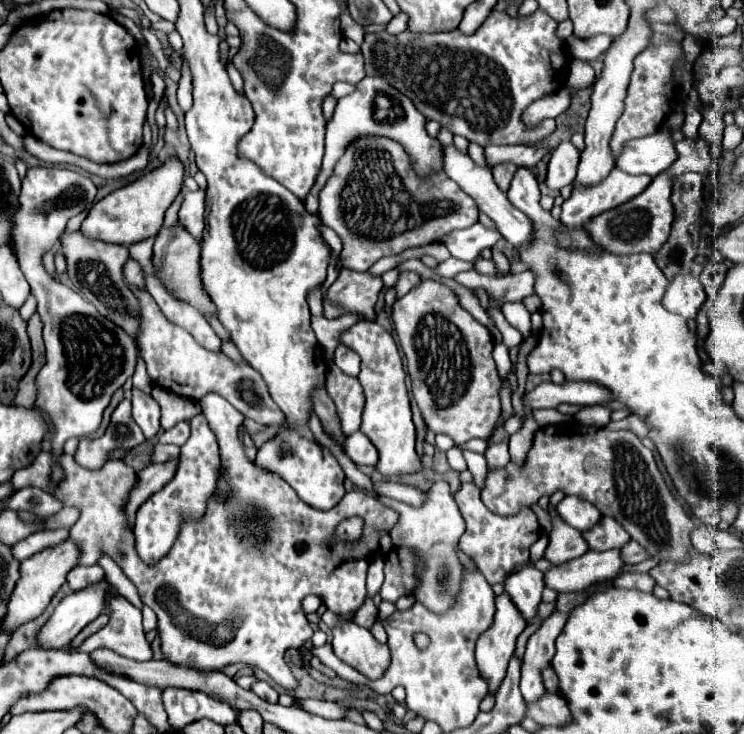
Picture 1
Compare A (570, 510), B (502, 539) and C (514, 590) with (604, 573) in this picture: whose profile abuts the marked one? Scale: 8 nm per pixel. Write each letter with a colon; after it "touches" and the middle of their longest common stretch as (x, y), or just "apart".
A: apart
B: apart
C: touches (542, 580)

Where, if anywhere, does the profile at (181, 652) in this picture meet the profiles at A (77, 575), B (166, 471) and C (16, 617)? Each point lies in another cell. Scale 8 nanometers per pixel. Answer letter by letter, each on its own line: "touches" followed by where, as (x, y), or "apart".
A: touches (87, 565)
B: touches (129, 499)
C: touches (77, 548)

